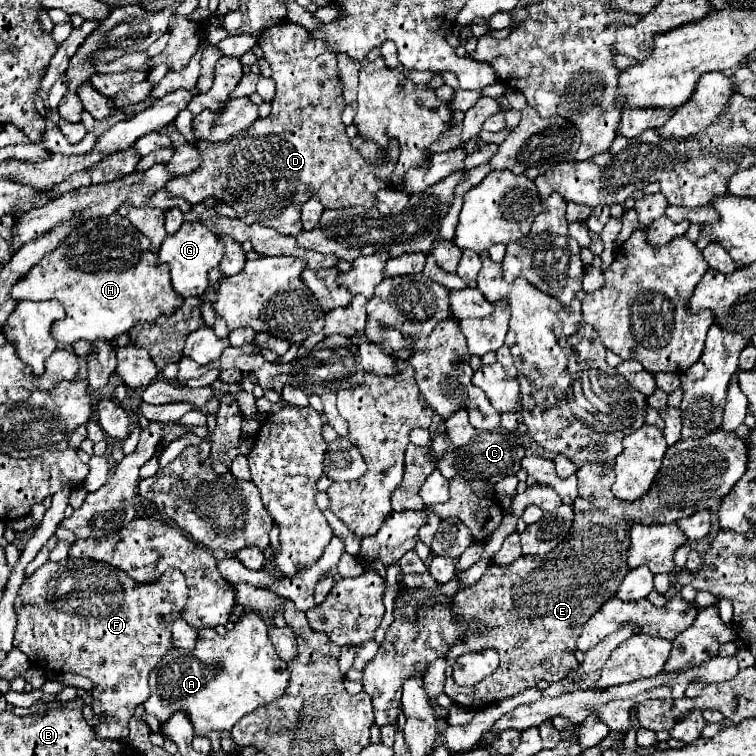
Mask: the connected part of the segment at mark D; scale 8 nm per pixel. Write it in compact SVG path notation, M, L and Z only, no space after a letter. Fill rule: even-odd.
M289 21L263 31L259 47L265 53L265 61L271 65L271 79L277 85L271 113L265 119L255 121L255 125L247 127L243 133L223 141L223 145L199 141L197 149L203 157L203 165L195 173L167 181L167 197L185 199L191 205L205 201L207 197L217 197L229 203L237 211L237 217L247 225L261 223L265 227L273 227L281 235L293 237L301 231L301 207L311 195L317 195L325 209L343 209L353 205L361 205L365 209L375 207L375 191L387 187L387 177L391 175L391 157L387 157L387 165L379 165L379 169L371 169L371 165L357 159L357 149L351 147L341 121L345 101L341 95L341 81L337 77L337 57L327 53L323 41L311 41L305 27Z

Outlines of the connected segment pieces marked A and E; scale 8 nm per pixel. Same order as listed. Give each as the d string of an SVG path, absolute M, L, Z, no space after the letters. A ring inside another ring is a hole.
M249 611L239 617L225 637L201 639L191 651L173 649L173 653L167 653L149 675L151 697L143 707L147 713L157 715L161 723L183 709L189 713L195 733L207 735L209 731L233 729L247 713L279 699L285 693L287 683L287 663L275 653L263 617Z
M717 429L705 437L699 439L681 439L675 445L671 445L665 451L665 459L661 463L661 469L641 499L629 503L623 499L617 499L611 493L611 483L615 479L615 473L609 463L605 461L589 461L579 471L579 497L575 499L575 521L571 527L571 533L565 537L553 553L547 557L521 557L511 565L511 569L503 569L499 565L489 565L485 575L469 589L461 589L453 597L455 617L461 621L461 625L467 625L467 621L479 621L479 629L465 631L461 639L457 639L457 645L451 647L447 653L447 683L445 693L451 697L455 705L467 707L467 709L483 709L485 705L491 705L495 701L515 697L519 691L527 687L535 687L539 681L561 681L567 677L567 673L575 671L579 667L579 661L575 659L575 641L583 629L583 625L599 611L599 607L611 599L623 577L629 571L627 565L627 551L631 547L629 529L635 523L675 523L679 519L685 519L697 511L711 509L711 501L721 501L733 485L743 477L747 469L747 445L743 439L739 439L735 433ZM495 649L501 657L501 663L493 675L487 679L471 685L471 687L459 687L453 677L453 663L457 659L457 653L465 651L485 651Z

